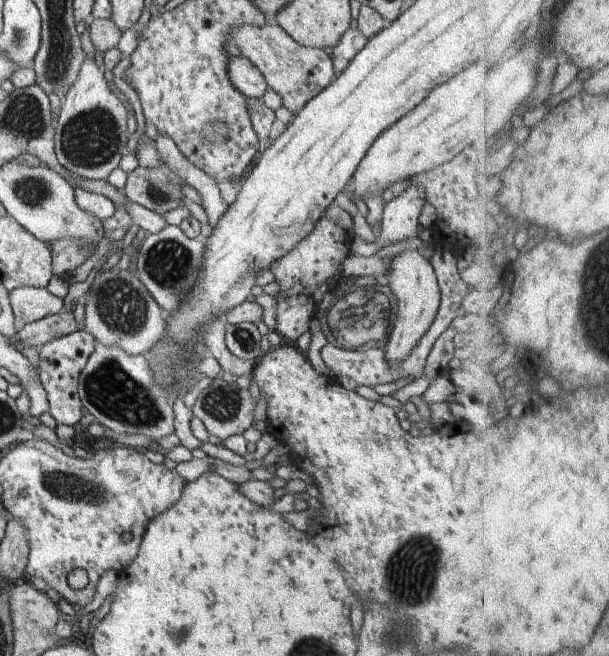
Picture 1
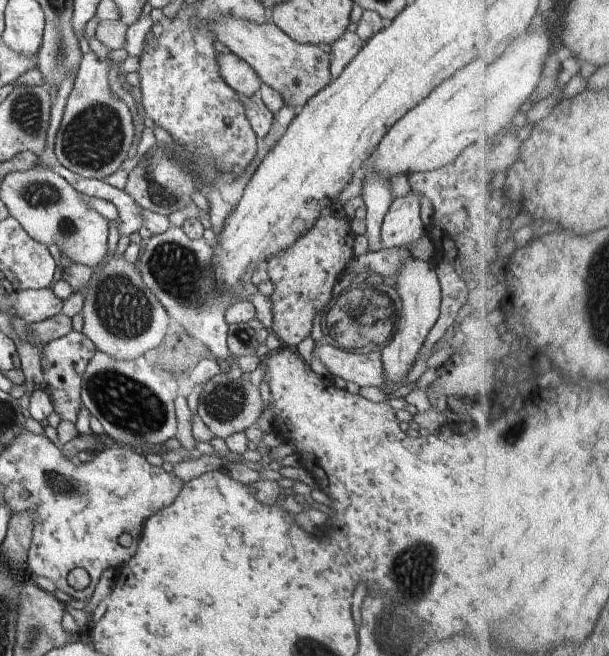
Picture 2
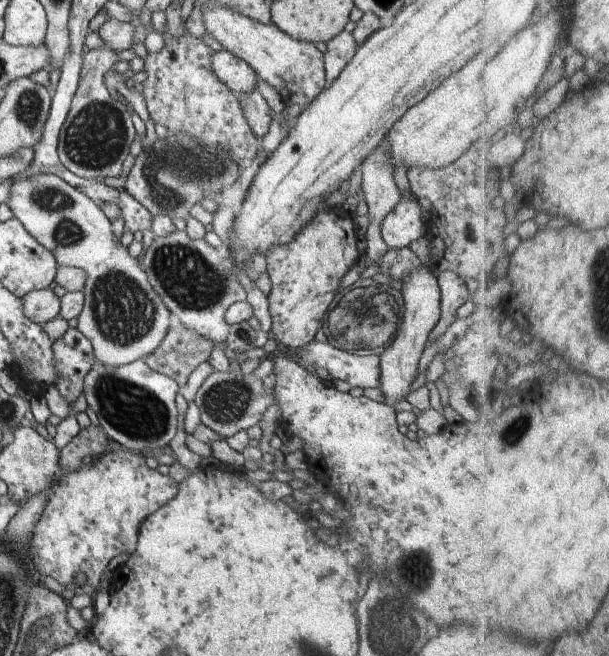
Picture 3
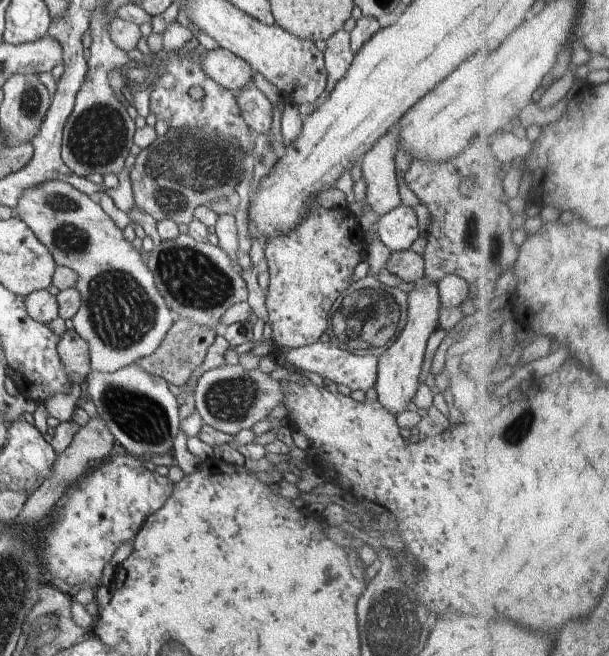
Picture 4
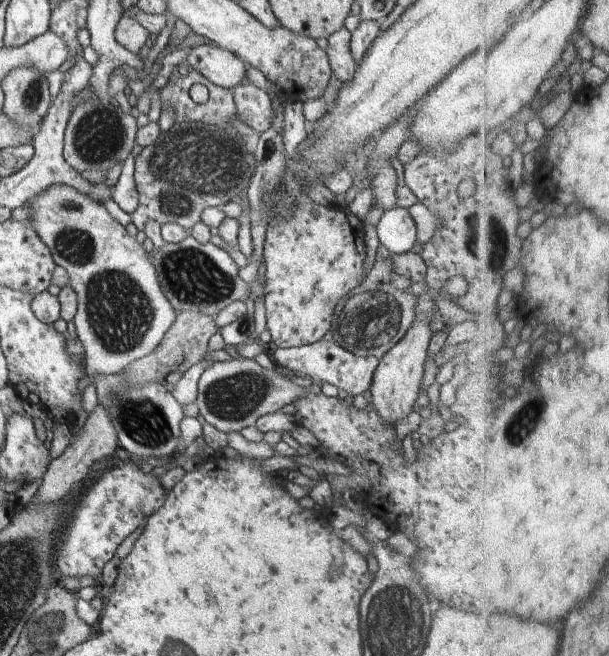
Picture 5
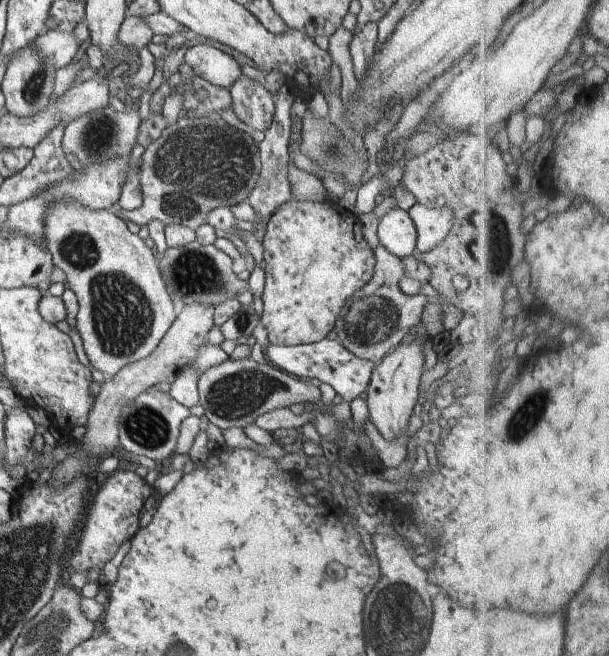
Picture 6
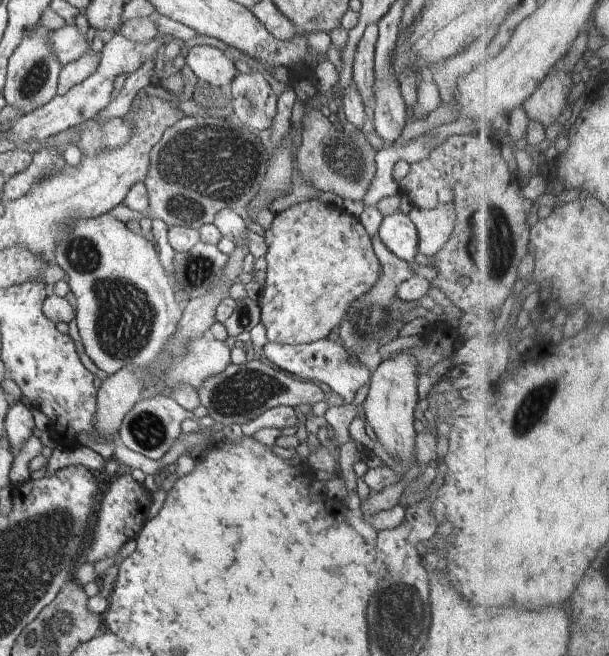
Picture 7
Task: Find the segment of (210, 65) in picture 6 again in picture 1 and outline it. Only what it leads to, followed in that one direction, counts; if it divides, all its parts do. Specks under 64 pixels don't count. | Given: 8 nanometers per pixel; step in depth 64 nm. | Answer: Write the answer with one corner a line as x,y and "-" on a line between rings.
244,56
230,58
228,72
232,84
248,99
262,98
266,92
268,87
266,79
249,58

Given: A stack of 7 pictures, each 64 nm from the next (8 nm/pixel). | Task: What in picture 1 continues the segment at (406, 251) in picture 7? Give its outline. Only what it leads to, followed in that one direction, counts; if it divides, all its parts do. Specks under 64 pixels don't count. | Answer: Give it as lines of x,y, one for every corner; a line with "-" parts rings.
411,183
399,196
388,202
383,210
382,233
376,240
378,248
404,238
418,236
418,216
426,201
426,188

